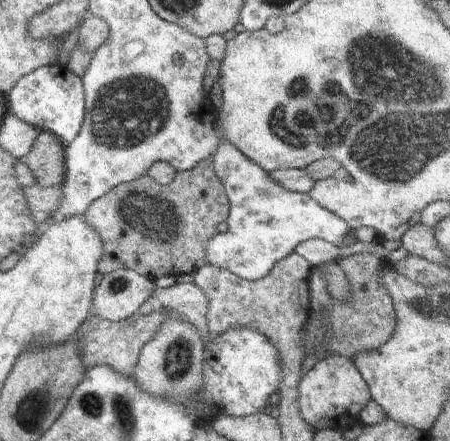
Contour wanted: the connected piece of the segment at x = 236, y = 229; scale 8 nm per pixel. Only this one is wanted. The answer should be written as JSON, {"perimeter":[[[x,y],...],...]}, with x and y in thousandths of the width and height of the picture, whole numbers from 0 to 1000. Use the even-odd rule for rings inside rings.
{"perimeter":[[[502,317],[489,324],[473,365],[476,388],[509,454],[511,481],[502,497],[504,526],[482,528],[462,551],[458,576],[464,599],[547,635],[573,635],[678,544],[720,542],[758,560],[760,542],[780,531],[784,519],[756,492],[718,474],[684,438],[624,424],[591,385]]]}

